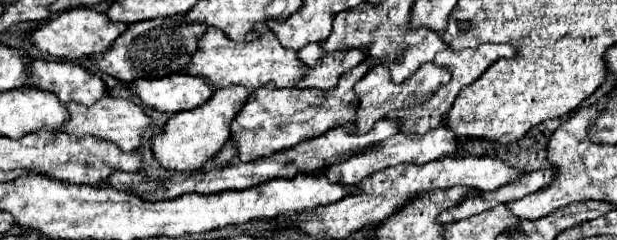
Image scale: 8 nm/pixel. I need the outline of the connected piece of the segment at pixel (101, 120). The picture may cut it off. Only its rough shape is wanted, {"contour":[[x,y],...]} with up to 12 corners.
{"contour":[[131,99],[67,103],[61,131],[135,151],[153,119]]}

